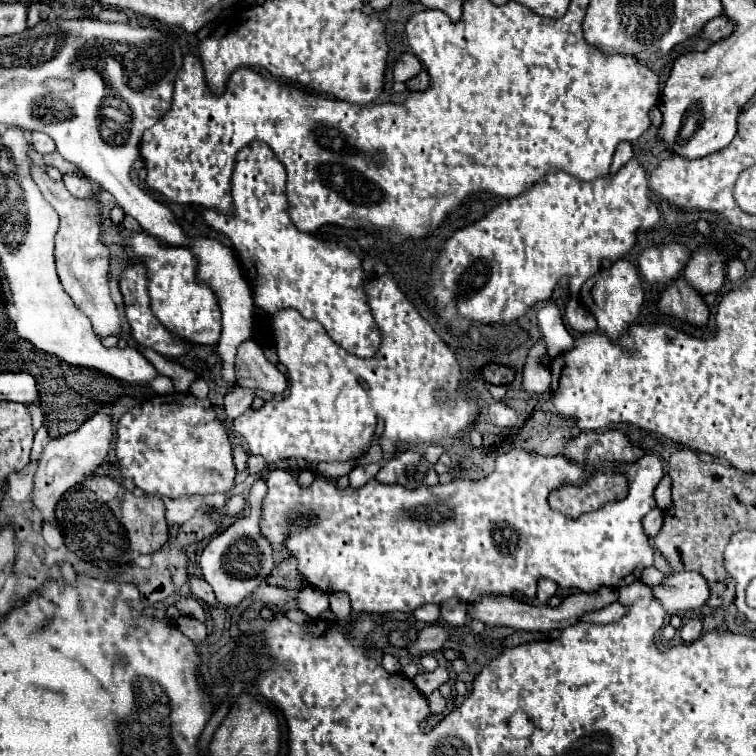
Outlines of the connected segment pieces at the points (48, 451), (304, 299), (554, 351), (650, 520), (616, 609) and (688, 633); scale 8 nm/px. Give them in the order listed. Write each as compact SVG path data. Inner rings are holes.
M96 413L76 431L46 443L42 457L38 459L38 465L36 465L34 491L32 491L32 503L42 513L42 523L54 523L54 509L60 497L98 469L98 465L108 455L110 439L112 439L110 417L106 413Z
M250 143L236 157L232 175L234 217L218 211L204 211L204 221L228 235L252 287L254 303L274 315L282 309L296 309L306 319L322 323L330 339L358 357L372 357L380 343L380 329L370 313L364 293L364 269L358 255L348 247L320 241L310 233L302 233L288 217L286 203L286 169L264 143Z
M548 301L548 305L544 305L538 311L538 325L542 329L542 335L544 335L546 343L548 343L550 359L554 359L556 355L572 349L574 339L566 331L564 321L562 321L562 313L560 313L560 309L554 301Z
M658 507L652 509L652 511L644 517L642 527L644 527L644 533L646 533L648 537L654 538L662 527L662 511L660 511Z
M612 603L608 605L606 609L600 609L600 611L592 611L592 613L586 613L582 617L582 621L594 621L594 623L614 623L618 621L620 617L626 615L626 605L622 603Z
M692 619L680 629L680 637L682 637L682 641L694 641L700 637L700 631L702 631L702 621Z

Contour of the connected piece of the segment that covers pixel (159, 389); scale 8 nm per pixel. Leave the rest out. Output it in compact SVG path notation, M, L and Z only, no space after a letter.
M160 375L158 379L154 379L154 381L150 383L150 387L152 387L158 395L166 395L166 393L172 393L172 391L174 391L172 381L170 381L168 377L164 377L164 375Z

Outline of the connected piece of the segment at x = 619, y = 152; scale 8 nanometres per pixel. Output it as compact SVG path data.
M624 141L624 143L620 143L620 145L616 147L616 153L614 153L614 159L612 159L612 165L610 165L610 173L608 173L608 177L612 177L612 173L618 171L620 165L628 163L630 159L632 159L632 145L630 145L628 141Z

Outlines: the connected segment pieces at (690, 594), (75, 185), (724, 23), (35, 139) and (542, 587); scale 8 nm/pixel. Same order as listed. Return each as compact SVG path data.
M696 571L670 573L660 585L652 585L652 597L662 603L666 613L676 615L678 611L690 611L706 605L710 589L706 579Z
M68 171L62 175L62 181L66 185L66 189L76 195L76 197L88 197L88 193L94 191L94 183L88 181L84 175L80 173L74 173L74 171Z
M720 15L720 17L714 17L712 21L706 23L706 29L702 31L702 37L708 39L710 43L716 43L716 41L726 39L726 35L730 35L732 31L734 31L734 23L726 15Z
M32 133L32 147L34 147L38 153L42 153L42 155L56 151L54 141L52 141L48 135L44 135L44 133Z
M540 579L538 581L538 601L540 603L546 603L550 597L554 597L554 593L556 593L556 589L558 589L558 585L554 583L554 581L550 581L550 579Z

